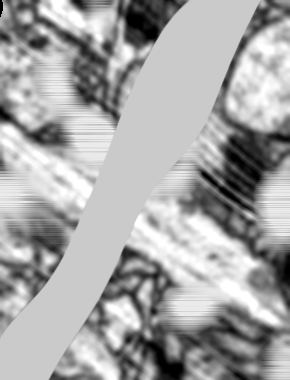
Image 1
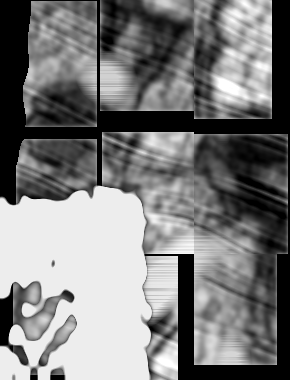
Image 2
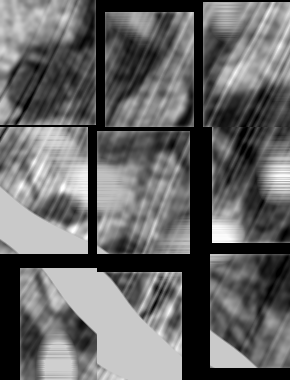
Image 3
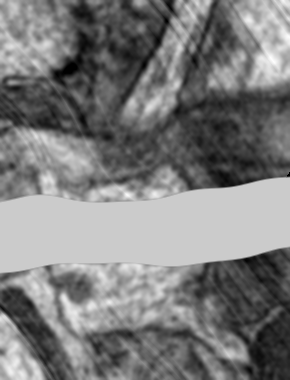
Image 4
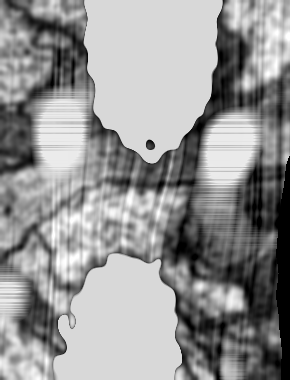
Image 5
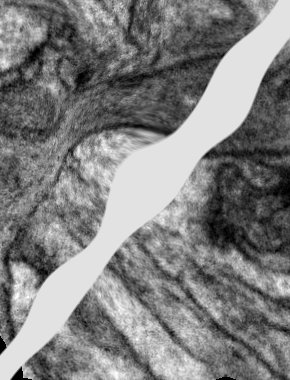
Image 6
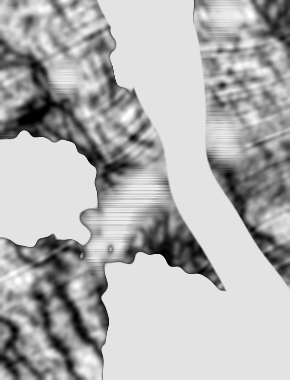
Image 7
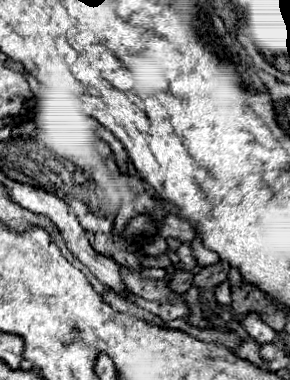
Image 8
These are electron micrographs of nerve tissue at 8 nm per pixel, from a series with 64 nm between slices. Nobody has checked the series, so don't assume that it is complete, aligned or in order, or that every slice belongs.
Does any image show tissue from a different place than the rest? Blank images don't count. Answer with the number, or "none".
1

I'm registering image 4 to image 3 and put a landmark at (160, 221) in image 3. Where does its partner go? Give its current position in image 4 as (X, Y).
(169, 281)

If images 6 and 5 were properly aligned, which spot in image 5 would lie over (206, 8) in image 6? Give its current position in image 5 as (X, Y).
(224, 57)

